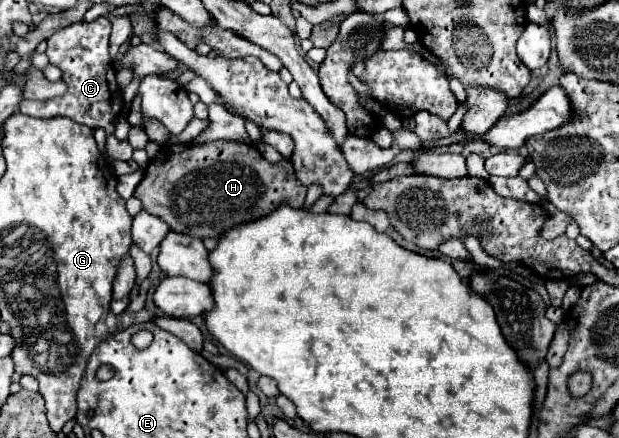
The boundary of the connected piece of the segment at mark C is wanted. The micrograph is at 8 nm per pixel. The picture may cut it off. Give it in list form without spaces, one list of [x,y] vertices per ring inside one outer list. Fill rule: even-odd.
[[[98,17],[92,23],[74,23],[60,31],[56,31],[48,39],[46,55],[52,65],[58,65],[62,71],[62,81],[68,85],[68,91],[62,97],[48,99],[48,101],[20,101],[20,113],[40,119],[50,117],[70,117],[76,123],[82,123],[90,129],[102,127],[106,135],[114,133],[116,117],[122,113],[122,89],[116,83],[116,71],[110,59],[110,21],[106,17]]]

